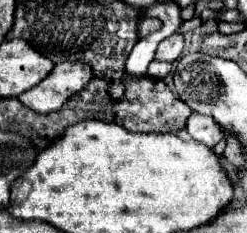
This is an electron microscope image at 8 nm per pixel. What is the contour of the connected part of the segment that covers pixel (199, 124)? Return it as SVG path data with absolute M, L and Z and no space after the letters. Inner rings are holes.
M192 113L186 121L186 131L192 135L192 139L214 147L220 139L224 139L224 131L222 127L208 115L200 115L200 113Z

